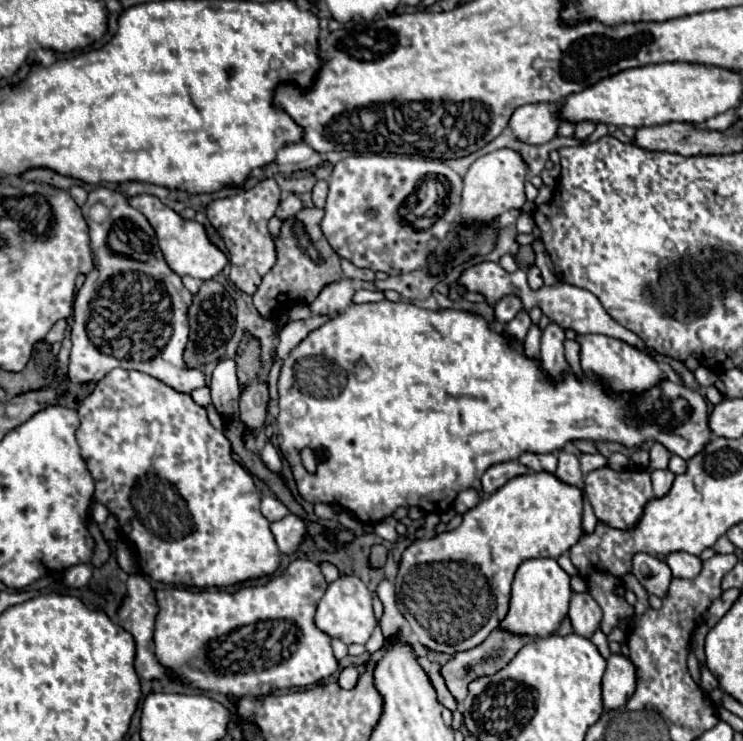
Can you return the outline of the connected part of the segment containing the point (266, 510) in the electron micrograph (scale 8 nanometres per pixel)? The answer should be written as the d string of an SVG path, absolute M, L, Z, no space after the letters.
M263 497L261 499L261 513L263 513L263 517L267 521L273 523L273 521L283 519L289 513L289 509L279 499L275 499L275 497Z

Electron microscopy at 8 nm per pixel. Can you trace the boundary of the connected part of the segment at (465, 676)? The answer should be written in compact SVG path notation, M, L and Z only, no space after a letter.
M497 627L479 647L473 647L473 649L463 651L463 653L453 653L451 659L441 667L441 675L443 675L449 691L455 695L455 699L463 701L467 697L471 681L475 681L479 677L495 675L497 671L507 667L509 661L519 653L519 649L523 645L527 645L529 641L533 641L533 639L537 639L537 637L533 637L533 635L519 635L519 633L511 633L511 631L503 629L503 627Z

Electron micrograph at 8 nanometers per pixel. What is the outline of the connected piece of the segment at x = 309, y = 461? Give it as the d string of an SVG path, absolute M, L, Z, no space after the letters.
M305 448L300 452L301 460L309 473L314 473L316 471L317 457L315 452L310 448Z

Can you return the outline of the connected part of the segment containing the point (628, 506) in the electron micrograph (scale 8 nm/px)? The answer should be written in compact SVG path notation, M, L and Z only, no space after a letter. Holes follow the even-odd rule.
M655 443L651 447L651 465L647 469L627 469L627 471L613 471L609 465L601 467L601 469L595 469L587 475L585 479L585 495L593 507L593 513L597 515L597 519L607 525L607 527L613 527L613 529L621 529L621 531L631 531L639 525L641 517L643 517L643 511L645 511L645 505L653 499L653 491L651 491L651 471L655 467L665 467L667 459L671 457L671 453ZM655 459L663 459L663 461L655 461Z

